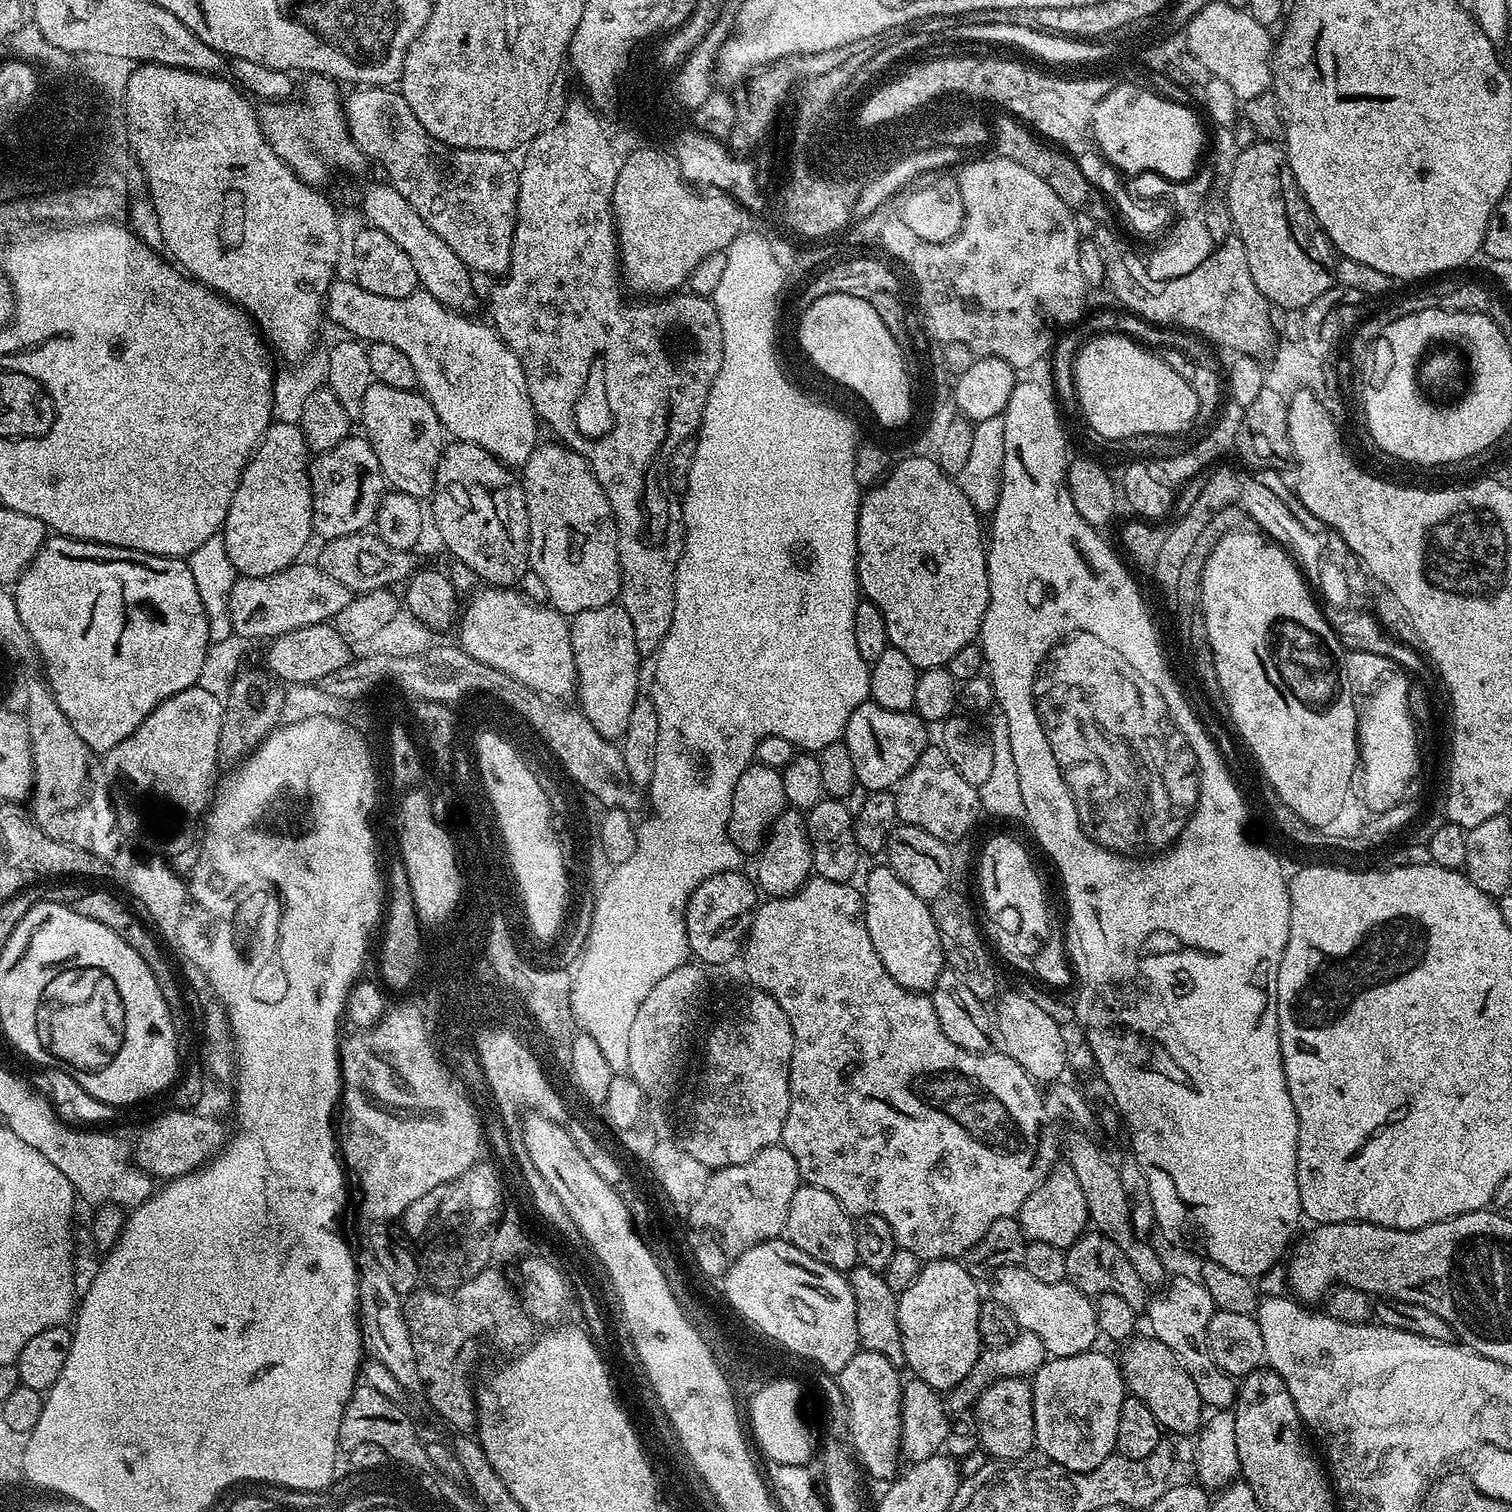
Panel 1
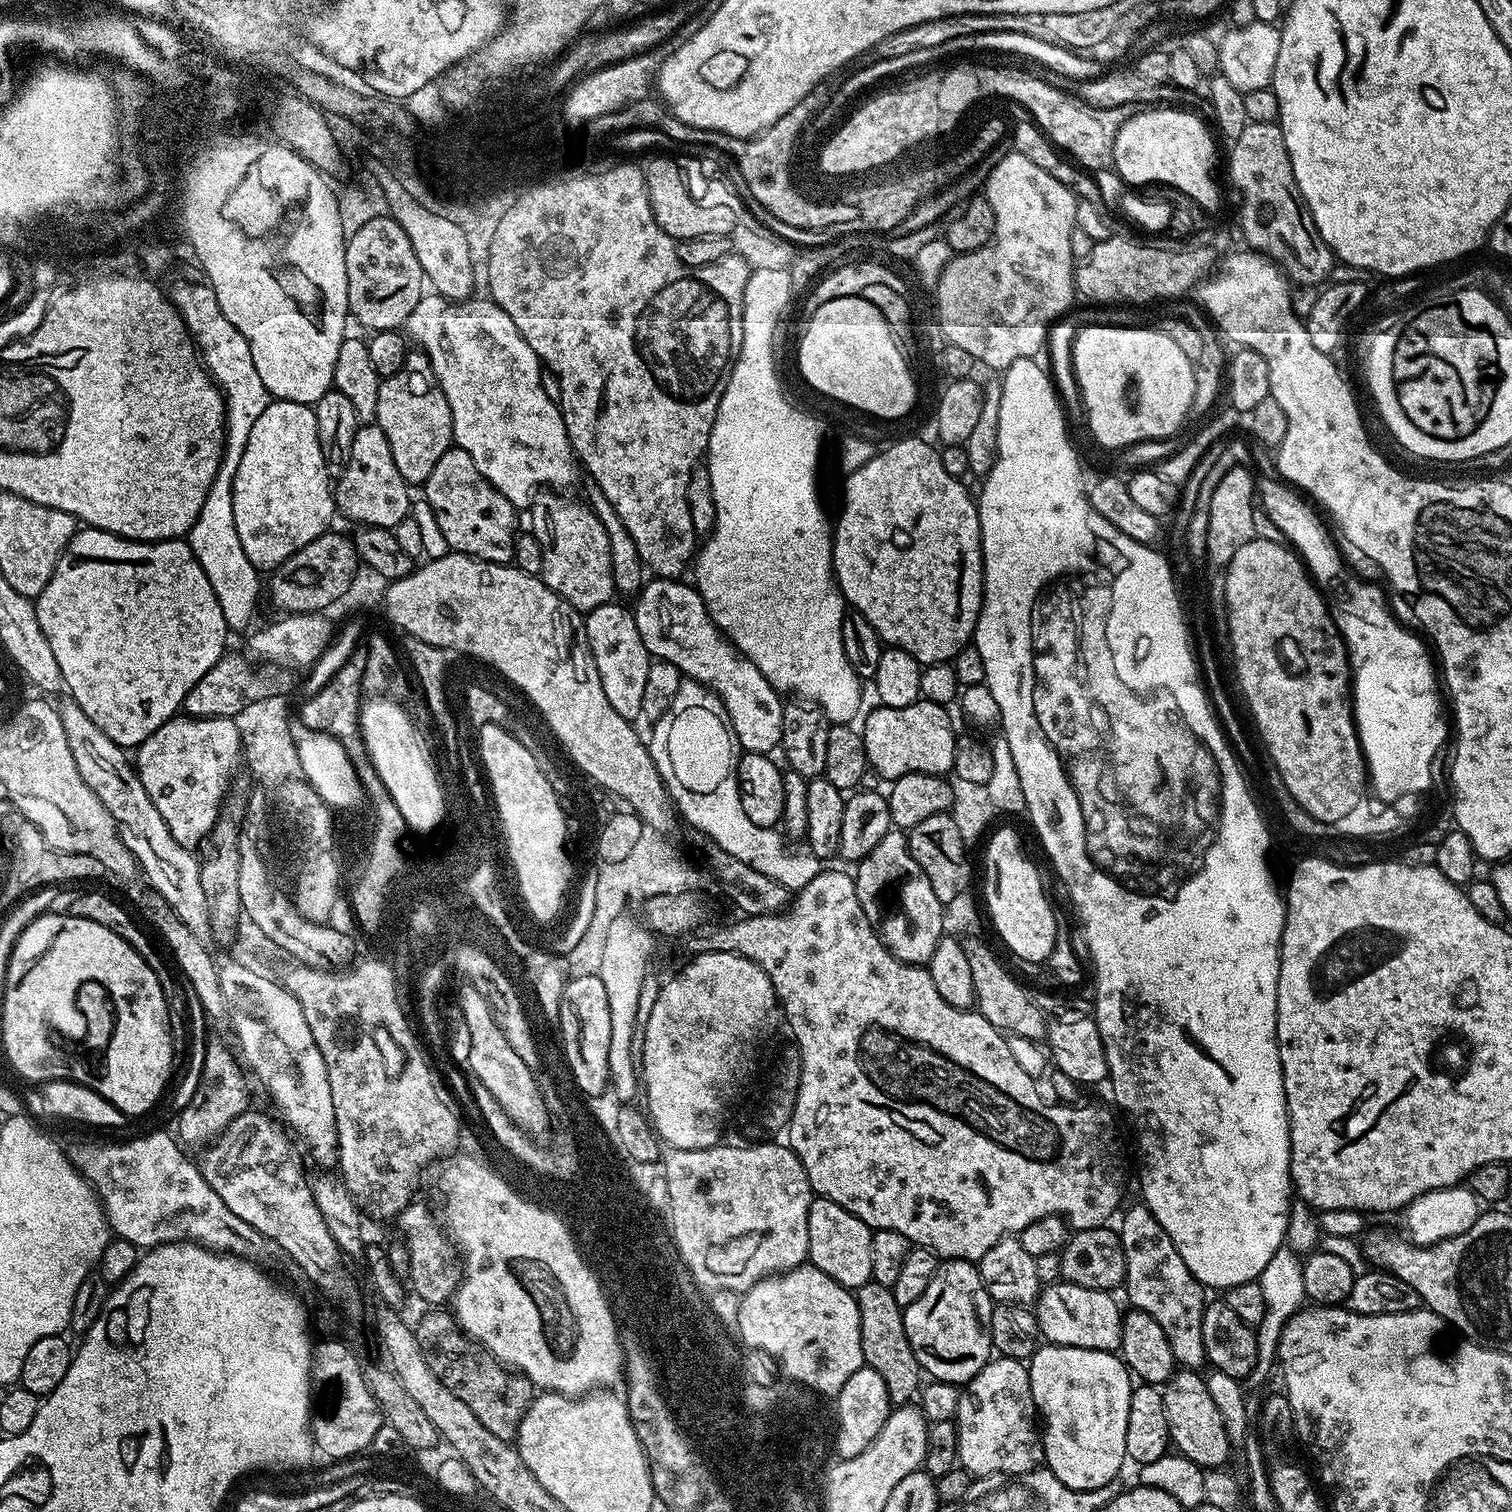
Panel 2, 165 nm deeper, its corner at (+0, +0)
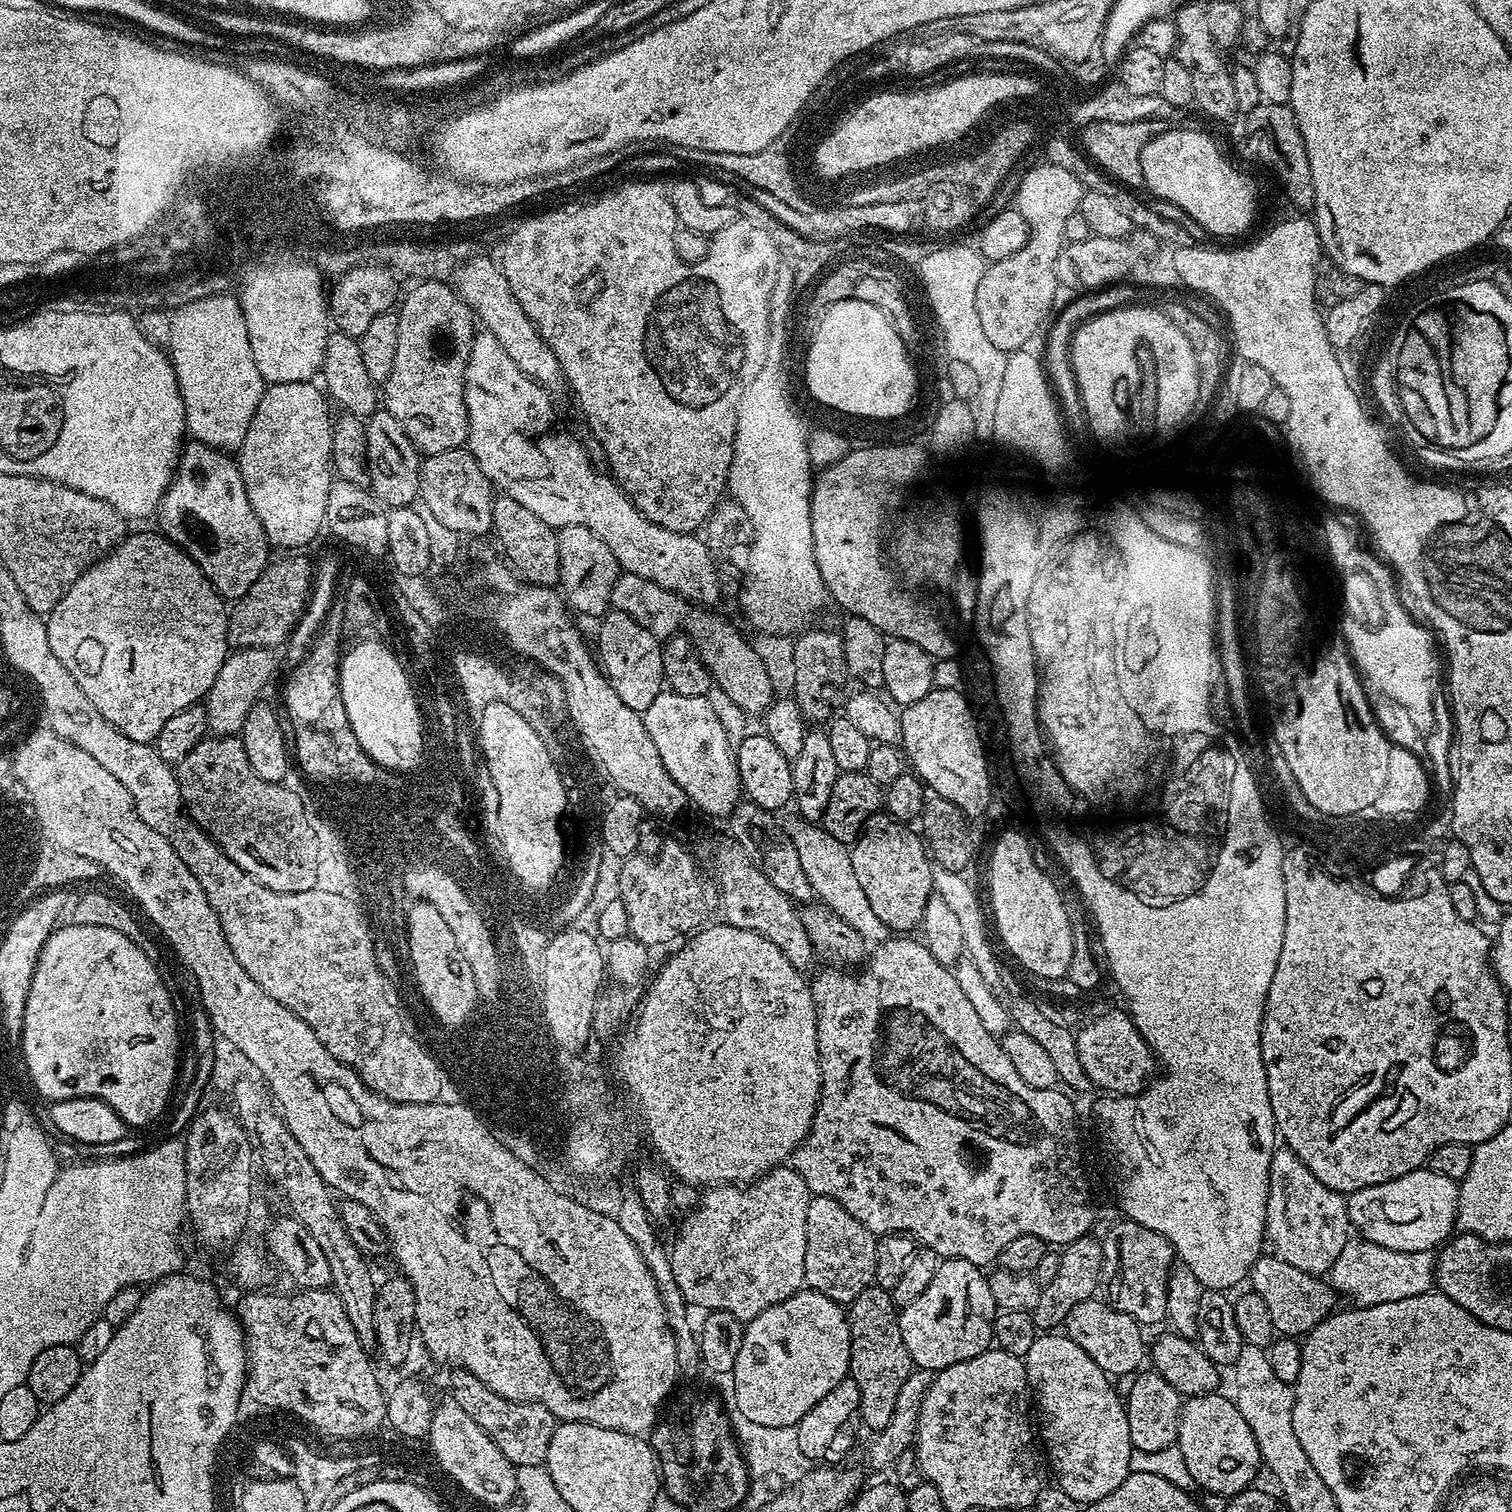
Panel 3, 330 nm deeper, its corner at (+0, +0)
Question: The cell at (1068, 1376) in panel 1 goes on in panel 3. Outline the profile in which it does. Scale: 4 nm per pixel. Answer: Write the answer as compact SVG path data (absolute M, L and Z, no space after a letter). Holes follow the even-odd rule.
M1040 1334L1037 1335L1034 1346L1030 1346L1030 1354L1026 1358L1026 1367L1028 1369L1028 1379L1031 1387L1040 1391L1040 1404L1044 1407L1044 1432L1042 1428L1042 1440L1046 1445L1046 1456L1056 1467L1056 1476L1058 1479L1058 1487L1066 1494L1070 1494L1070 1498L1074 1498L1076 1503L1083 1506L1085 1504L1093 1504L1095 1500L1106 1498L1106 1494L1110 1494L1119 1486L1128 1476L1130 1466L1130 1454L1134 1451L1130 1442L1130 1426L1128 1425L1128 1413L1126 1404L1123 1399L1116 1397L1116 1392L1112 1389L1113 1381L1107 1372L1104 1372L1098 1365L1084 1353L1081 1348L1073 1340L1069 1340L1067 1335L1052 1336L1056 1334Z

